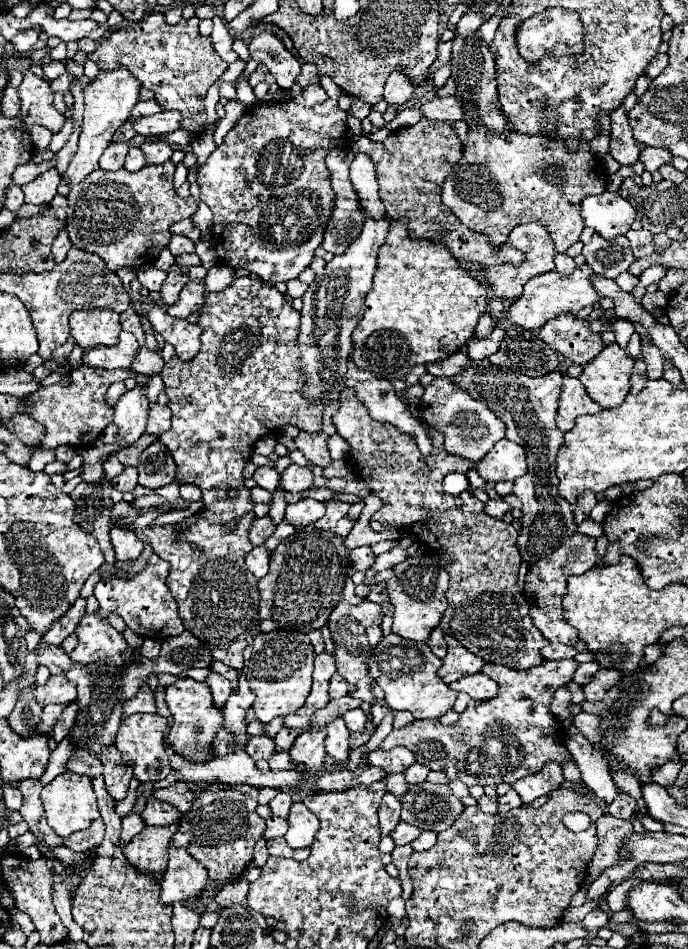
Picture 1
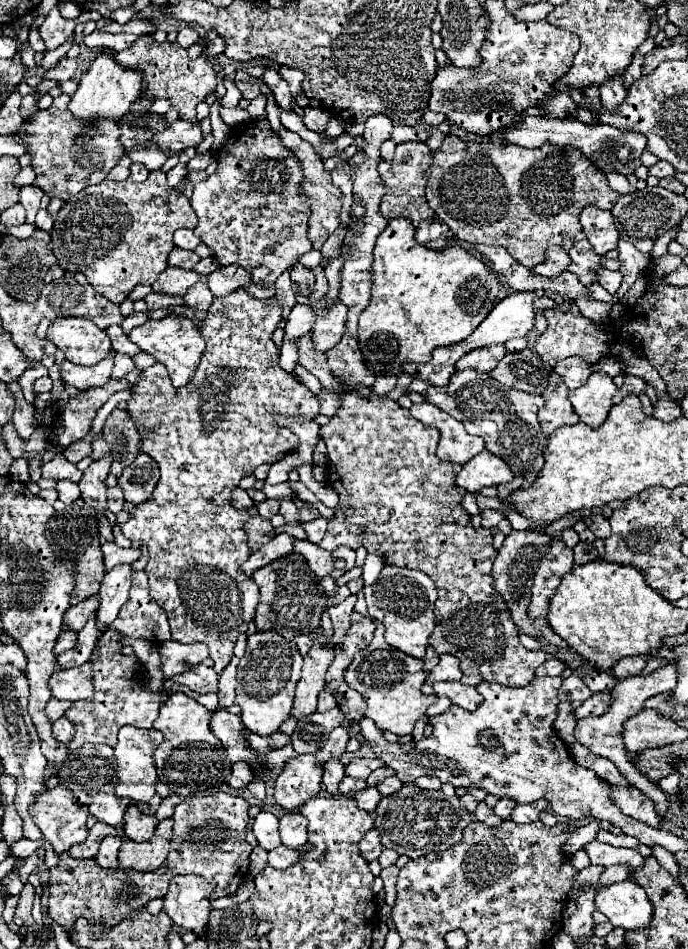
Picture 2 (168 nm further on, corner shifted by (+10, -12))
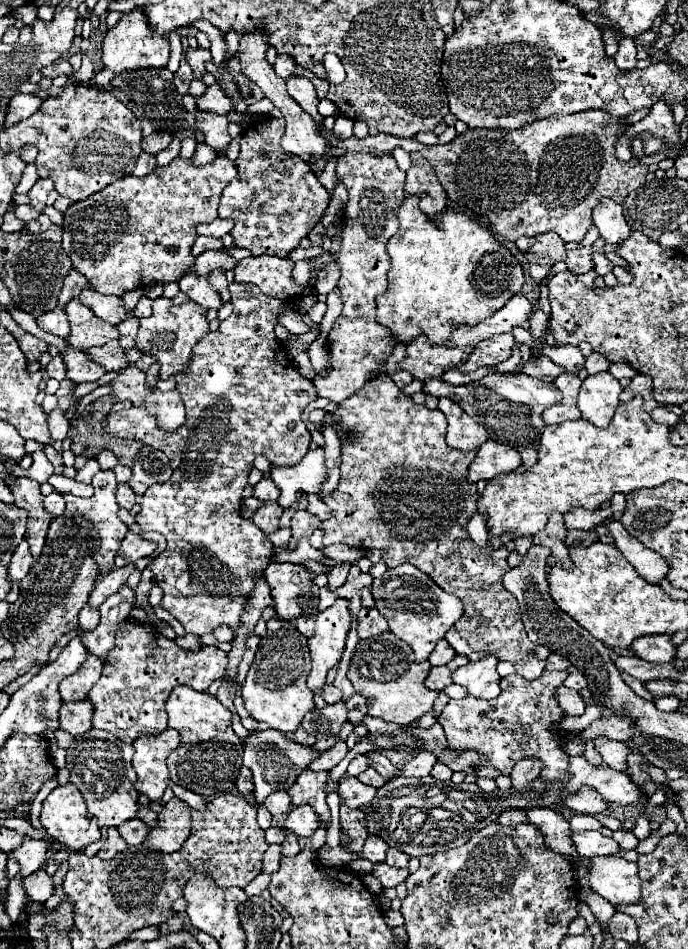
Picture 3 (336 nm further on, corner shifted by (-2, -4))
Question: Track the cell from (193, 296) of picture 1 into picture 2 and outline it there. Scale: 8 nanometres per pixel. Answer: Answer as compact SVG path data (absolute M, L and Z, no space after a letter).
M197 282L185 292L183 300L185 300L185 306L191 310L207 310L213 302L213 294L205 286L205 282Z

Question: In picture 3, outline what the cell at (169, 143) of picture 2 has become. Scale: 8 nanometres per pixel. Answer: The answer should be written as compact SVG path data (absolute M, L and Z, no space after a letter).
M209 112L197 114L197 130L201 130L205 134L205 142L217 152L227 150L231 144L227 124L229 122L225 116L217 116L217 114L209 114Z

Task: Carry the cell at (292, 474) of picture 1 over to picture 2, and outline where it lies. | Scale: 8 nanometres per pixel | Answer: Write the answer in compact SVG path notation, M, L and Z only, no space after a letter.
M285 496L285 498L279 500L279 504L281 504L281 506L279 506L279 514L285 518L285 522L295 524L295 522L297 522L297 506L295 506L293 498Z

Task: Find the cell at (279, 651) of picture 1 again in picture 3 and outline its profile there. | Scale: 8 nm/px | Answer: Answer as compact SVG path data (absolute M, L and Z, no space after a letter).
M271 618L267 622L267 634L261 638L255 660L241 686L241 698L249 716L279 732L295 732L303 716L315 708L313 692L307 688L309 670L311 658L307 638L297 632L293 622Z

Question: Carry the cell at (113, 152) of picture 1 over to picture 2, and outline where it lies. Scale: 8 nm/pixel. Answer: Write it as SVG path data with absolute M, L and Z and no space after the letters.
M127 154L121 156L119 162L107 174L107 180L125 180L129 176L129 166L131 166L131 158Z

